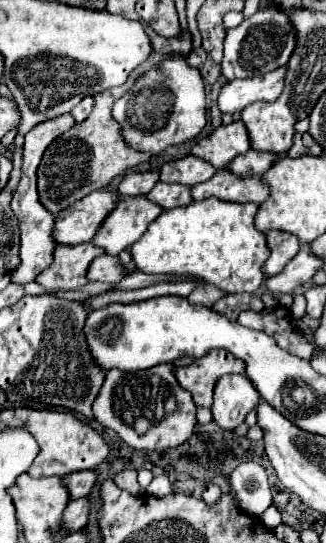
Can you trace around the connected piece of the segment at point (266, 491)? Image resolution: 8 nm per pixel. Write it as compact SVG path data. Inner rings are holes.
M241 463L229 479L241 509L253 517L261 517L271 505L271 487L265 469L259 463Z

